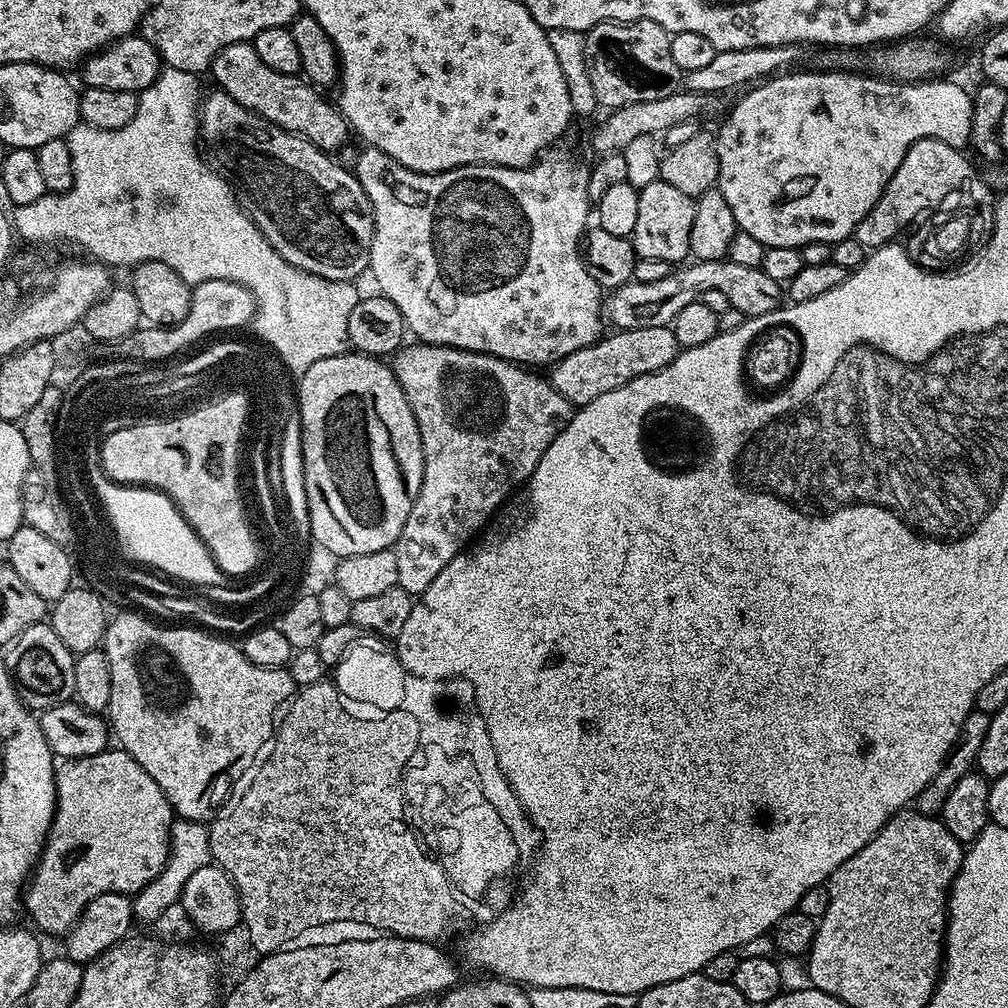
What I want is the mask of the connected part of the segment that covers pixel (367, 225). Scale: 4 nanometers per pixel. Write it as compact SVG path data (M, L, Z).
M219 90L203 97L198 113L200 117L199 143L203 155L213 172L216 172L232 187L239 204L254 226L278 250L286 262L302 272L309 272L327 280L352 282L369 271L368 259L372 249L374 218L372 207L366 198L366 190L340 164L335 164L333 157L296 132L288 132L271 124L256 112L246 110L230 94Z

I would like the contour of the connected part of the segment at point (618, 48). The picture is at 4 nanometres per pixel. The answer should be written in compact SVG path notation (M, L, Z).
M607 20L588 31L586 62L599 107L615 110L638 102L654 102L681 91L682 73L678 62L674 62L671 41L668 31L649 20Z

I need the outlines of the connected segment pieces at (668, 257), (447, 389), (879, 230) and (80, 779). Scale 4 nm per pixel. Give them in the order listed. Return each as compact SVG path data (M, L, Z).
M665 180L650 182L640 189L638 198L638 219L631 234L631 242L639 258L658 258L658 262L676 266L690 256L690 226L694 226L696 201L682 194Z
M408 342L395 353L390 367L393 374L398 378L402 390L410 402L410 408L414 410L414 418L418 422L418 434L422 438L422 458L424 459L422 486L418 490L418 498L410 510L410 518L406 518L406 526L402 526L402 534L394 545L394 551L398 558L399 587L413 594L419 594L426 590L426 586L430 586L430 582L434 582L434 578L438 578L438 574L441 570L444 569L455 556L464 551L469 541L485 527L483 524L491 518L492 511L494 511L494 516L497 509L527 481L528 477L534 474L534 470L538 466L542 454L552 445L554 438L558 438L560 431L571 422L574 415L574 405L566 398L562 398L562 394L558 394L558 390L554 390L554 386L549 379L544 377L543 380L542 377L535 376L535 374L532 373L535 371L525 370L521 365L513 364L511 360L503 360L497 356L487 356L481 352L467 352L461 348L447 348L441 344Z
M922 138L906 150L906 158L902 158L902 166L890 178L886 190L882 190L882 198L874 202L874 210L858 222L855 230L855 237L858 242L862 242L865 250L875 250L884 244L893 243L900 231L910 229L912 216L920 212L920 208L928 208L928 204L936 204L944 192L949 192L951 188L964 188L972 192L972 196L978 197L976 204L983 209L986 204L986 189L983 180L978 175L977 165L972 165L964 157L965 153L961 149L950 146L941 140L934 138Z
M105 750L86 758L63 761L56 770L56 816L44 842L44 851L36 861L26 884L22 904L35 927L48 936L63 937L76 919L84 913L94 898L107 892L132 896L141 892L162 870L168 861L172 845L170 830L174 813L166 794L123 750Z

